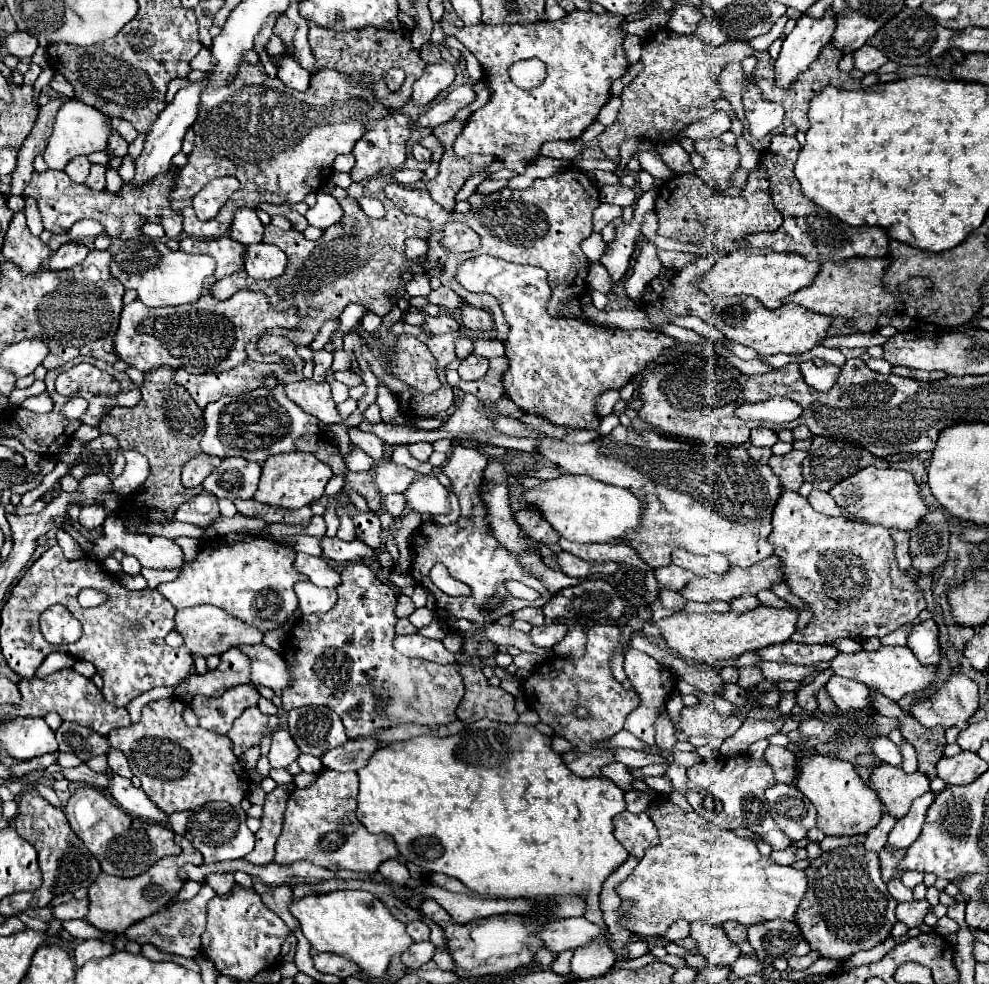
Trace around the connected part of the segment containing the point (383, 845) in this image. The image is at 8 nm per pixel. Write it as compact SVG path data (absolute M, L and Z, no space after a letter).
M325 770L319 780L307 788L295 788L289 794L283 832L277 840L275 862L291 864L297 860L309 860L329 870L353 870L353 872L377 872L377 866L385 860L399 858L397 846L387 834L369 834L357 820L357 788L359 780L355 772Z

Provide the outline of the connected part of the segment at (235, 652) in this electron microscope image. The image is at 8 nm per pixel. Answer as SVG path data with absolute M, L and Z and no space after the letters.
M231 648L221 656L221 664L215 670L203 676L191 676L175 686L175 696L221 696L227 688L237 684L251 684L249 670L251 662L247 662L247 656L239 648Z

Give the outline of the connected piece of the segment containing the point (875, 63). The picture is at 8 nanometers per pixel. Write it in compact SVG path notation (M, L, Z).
M861 46L859 50L855 50L855 68L857 70L861 70L861 72L875 72L877 68L881 68L889 58L883 54L883 52L879 52L877 48L873 48L873 46Z

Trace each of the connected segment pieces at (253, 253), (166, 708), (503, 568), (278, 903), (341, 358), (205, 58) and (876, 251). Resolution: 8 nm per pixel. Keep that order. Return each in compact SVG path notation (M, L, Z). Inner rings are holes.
M271 244L247 246L245 272L255 280L279 278L285 270L285 264L287 264L287 256L277 246Z
M167 698L149 702L143 706L141 722L113 730L107 740L127 756L133 774L141 780L141 790L165 814L191 810L215 800L237 806L249 790L249 776L245 768L239 766L231 740L211 730L187 726L181 714L181 700Z
M477 442L477 448L465 448L461 444L455 446L449 462L445 464L443 472L445 476L451 480L453 484L453 490L461 502L461 516L455 524L449 524L449 526L439 526L439 524L421 524L419 530L411 536L411 546L415 550L415 560L411 564L411 576L415 578L417 584L425 586L427 590L433 592L435 600L437 600L437 606L435 606L435 614L439 620L449 620L449 618L465 618L469 622L473 622L475 626L479 628L485 628L483 624L491 624L495 620L499 620L501 616L505 614L513 614L525 606L533 606L533 608L541 608L551 596L549 592L543 588L543 584L537 580L537 578L531 578L531 574L527 574L521 564L517 562L515 556L511 556L497 540L493 540L493 534L489 530L489 524L485 520L485 506L483 506L483 500L479 496L481 492L481 482L483 482L483 470L489 462L489 458L501 458L505 454L505 448L499 448L499 446L493 446L493 444L485 444L485 442ZM435 564L445 564L449 574L467 584L471 588L471 594L469 596L459 596L459 598L453 598L453 596L447 596L445 592L441 592L429 578L429 570L435 566ZM507 580L519 580L527 586L531 586L533 590L539 592L539 598L533 600L533 602L527 602L527 600L515 600L507 588L505 588L505 582ZM489 596L503 596L505 602L499 610L491 612L491 614L485 614L481 604L485 604L485 600Z
M253 878L255 882L255 892L261 894L261 900L265 902L267 908L271 908L279 918L283 918L283 922L287 924L287 928L291 932L295 932L299 928L299 922L291 916L289 908L287 908L287 902L291 902L293 898L293 892L289 890L289 886L279 886L279 888L273 888L273 886L267 886L263 882L259 882L257 878Z
M343 349L334 350L333 356L331 368L334 372L347 370L350 367L351 361Z
M201 48L199 54L191 60L191 66L195 70L203 70L203 72L211 70L211 66L215 66L215 58L211 58L211 50L209 48Z
M781 134L781 136L773 136L771 146L765 152L761 152L759 162L767 168L771 200L773 200L775 208L781 212L783 224L779 226L779 230L771 232L771 234L749 234L749 236L745 236L747 246L749 248L769 248L775 252L795 252L795 254L803 254L807 260L815 260L815 262L827 262L827 260L837 262L837 260L845 260L845 258L853 258L853 256L871 256L871 258L887 256L889 238L887 238L883 228L849 226L843 220L839 220L837 216L829 214L827 210L823 210L821 206L817 206L815 202L811 202L809 198L803 196L799 180L794 175L794 164L799 150L801 150L801 144L797 142L797 138ZM859 234L867 234L871 238L871 246L865 254L859 254L853 248L853 242Z

